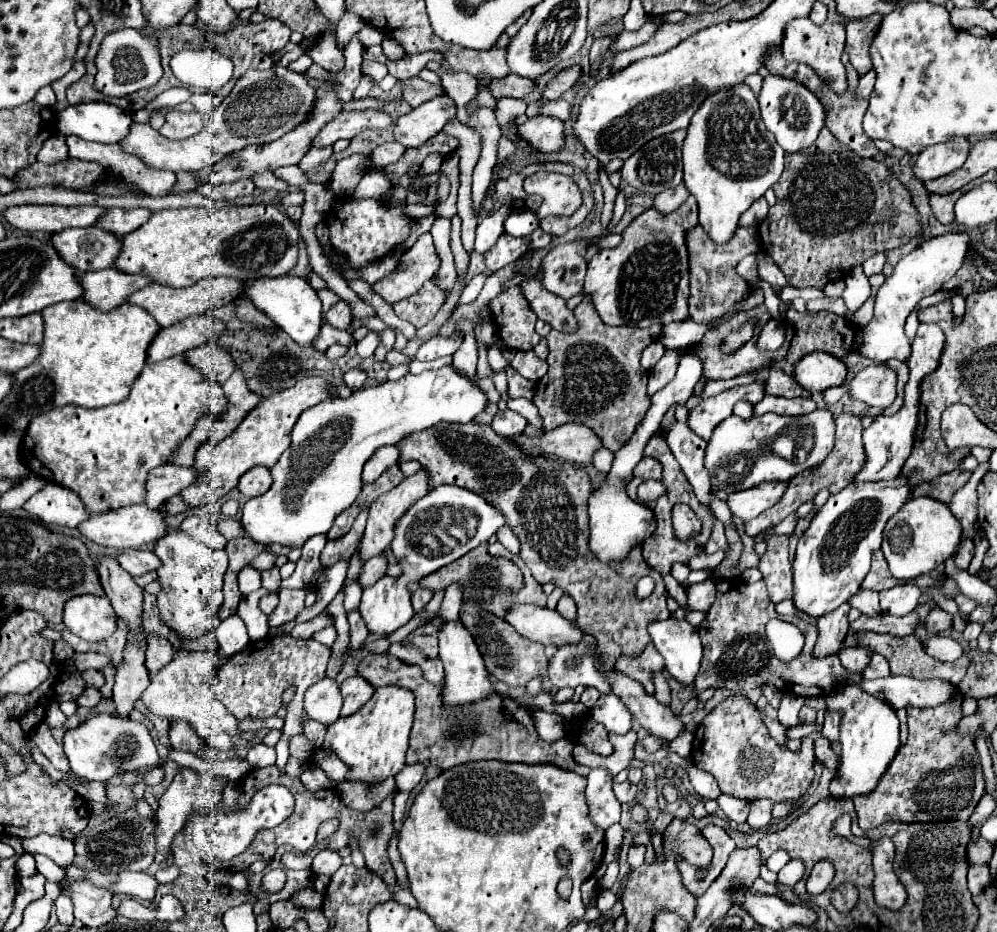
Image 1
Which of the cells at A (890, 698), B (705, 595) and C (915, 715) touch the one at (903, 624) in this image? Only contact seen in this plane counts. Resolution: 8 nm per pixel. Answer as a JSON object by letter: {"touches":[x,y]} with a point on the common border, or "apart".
{"A":"apart","B":"apart","C":"apart"}

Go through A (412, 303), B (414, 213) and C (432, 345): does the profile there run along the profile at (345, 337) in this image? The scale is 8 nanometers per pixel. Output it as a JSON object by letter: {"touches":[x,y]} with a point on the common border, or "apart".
{"A":"apart","B":"apart","C":"apart"}

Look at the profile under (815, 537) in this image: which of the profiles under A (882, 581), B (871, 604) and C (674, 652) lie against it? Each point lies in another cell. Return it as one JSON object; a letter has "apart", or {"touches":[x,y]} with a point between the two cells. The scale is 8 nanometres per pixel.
{"A":{"touches":[869,569]},"B":{"touches":[854,594]},"C":"apart"}

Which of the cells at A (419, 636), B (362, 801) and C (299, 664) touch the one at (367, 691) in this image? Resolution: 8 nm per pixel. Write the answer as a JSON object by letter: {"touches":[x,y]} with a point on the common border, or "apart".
{"A":"apart","B":"apart","C":"apart"}

